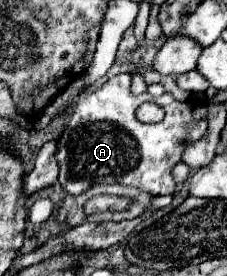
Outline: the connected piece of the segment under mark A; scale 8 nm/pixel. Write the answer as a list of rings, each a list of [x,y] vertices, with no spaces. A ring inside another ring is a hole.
[[[129,74],[111,76],[101,88],[89,92],[73,106],[69,124],[57,140],[59,184],[69,194],[83,194],[93,184],[135,186],[155,196],[175,192],[171,168],[181,160],[181,152],[187,144],[203,138],[207,130],[207,110],[205,106],[177,102],[169,98],[169,94],[163,94],[159,96],[159,106],[165,108],[165,118],[159,124],[143,124],[135,118],[135,110],[141,102],[153,100],[147,92],[133,96],[129,92],[129,84]]]

